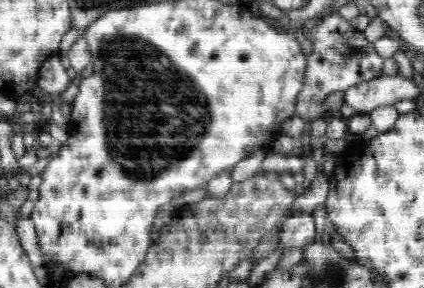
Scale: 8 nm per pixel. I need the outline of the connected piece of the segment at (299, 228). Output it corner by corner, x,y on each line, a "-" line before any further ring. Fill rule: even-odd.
296,212
287,217
282,225
282,231
279,237
279,246
283,248
282,255
287,253
292,247
301,248
302,246
308,246
315,243
316,227
313,213

